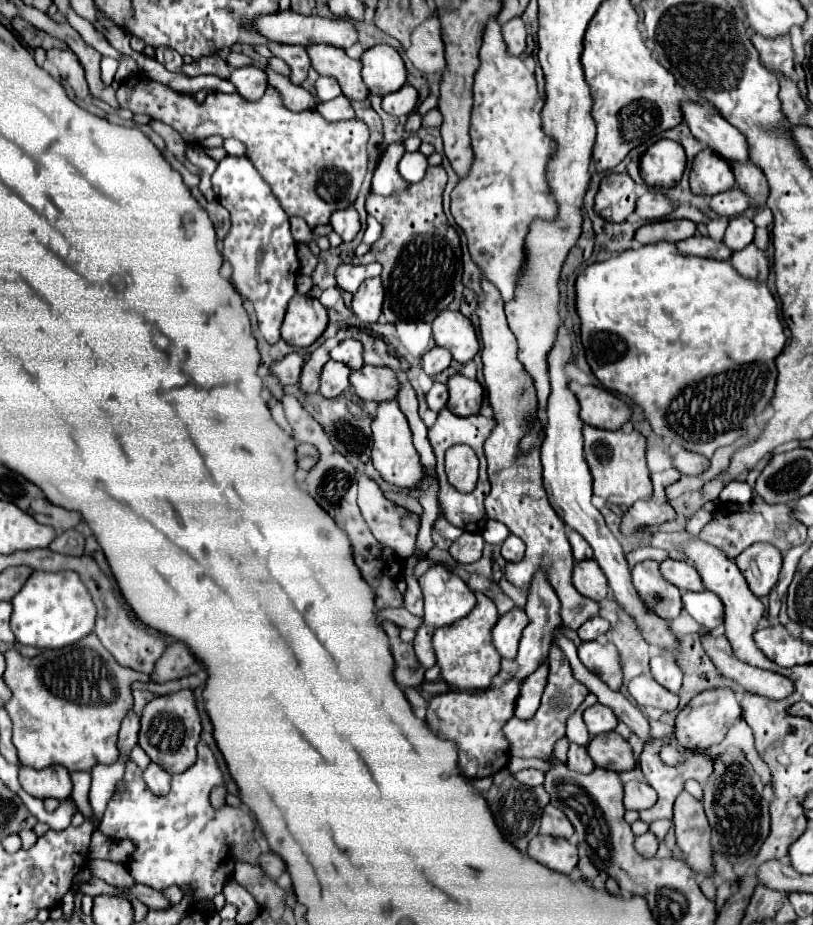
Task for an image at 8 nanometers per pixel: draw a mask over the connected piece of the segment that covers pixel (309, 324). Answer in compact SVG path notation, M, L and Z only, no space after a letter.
M294 295L288 303L282 339L294 347L312 345L328 325L328 311L310 295Z

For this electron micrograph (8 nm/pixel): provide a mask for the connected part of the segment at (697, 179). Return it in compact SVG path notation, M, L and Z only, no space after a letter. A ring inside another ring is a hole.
M704 149L692 161L690 189L694 195L716 195L732 189L734 175L726 159L716 155L712 149Z

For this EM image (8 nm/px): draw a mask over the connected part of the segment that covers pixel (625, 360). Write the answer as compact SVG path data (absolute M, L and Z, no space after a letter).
M654 243L644 245L638 249L628 249L608 261L592 263L588 265L576 279L576 311L580 317L580 339L586 351L586 361L592 369L592 373L598 377L598 381L620 395L626 395L632 399L634 405L642 407L646 419L652 425L652 431L664 439L670 439L678 443L686 451L696 451L704 457L712 457L712 453L722 447L734 443L750 421L754 421L756 415L764 411L764 407L774 397L776 387L776 357L782 353L786 335L784 327L778 319L776 301L770 295L768 287L764 283L742 279L736 269L730 265L730 261L716 261L716 259L704 259L704 257L686 257L680 255L674 243Z

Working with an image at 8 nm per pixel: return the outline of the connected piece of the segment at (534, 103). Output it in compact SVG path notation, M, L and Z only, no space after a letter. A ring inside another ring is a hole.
M490 21L484 33L484 43L480 49L480 67L474 75L474 107L470 121L470 139L474 151L474 163L466 177L458 181L452 191L452 215L462 227L468 239L468 251L472 261L482 271L482 275L498 287L504 301L514 297L516 277L524 263L524 237L528 233L530 221L534 217L554 219L558 203L546 187L546 163L554 151L554 143L544 135L540 123L540 111L544 99L538 95L536 77L524 65L522 59L506 53L502 31L498 21Z

